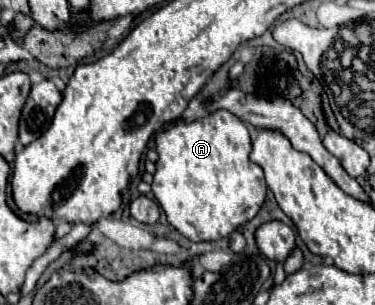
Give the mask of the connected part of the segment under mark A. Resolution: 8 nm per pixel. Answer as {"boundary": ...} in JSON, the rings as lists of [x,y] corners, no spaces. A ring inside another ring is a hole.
{"boundary":[[[217,110],[213,114],[207,114],[201,120],[195,122],[177,122],[155,136],[157,144],[157,170],[153,176],[153,194],[159,202],[159,206],[165,210],[167,220],[189,240],[193,242],[205,242],[205,240],[221,240],[229,236],[237,226],[251,220],[261,204],[265,202],[265,174],[259,164],[253,164],[249,160],[251,152],[251,138],[247,132],[247,126],[229,110]]]}

